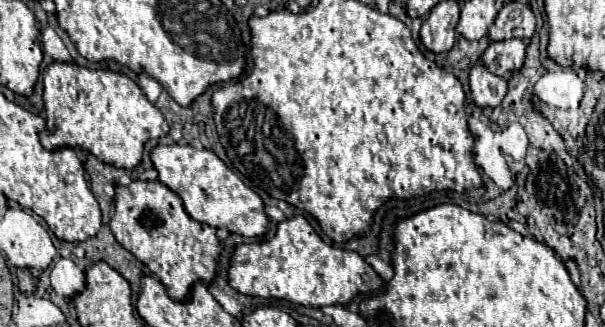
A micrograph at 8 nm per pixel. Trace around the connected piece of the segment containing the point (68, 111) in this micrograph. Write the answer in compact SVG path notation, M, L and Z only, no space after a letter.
M54 61L44 69L42 83L46 129L40 131L40 143L50 151L56 147L82 147L102 163L134 169L140 165L144 143L168 133L164 115L146 99L136 83L120 71Z

